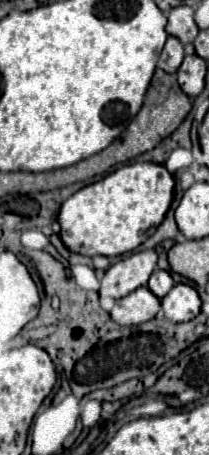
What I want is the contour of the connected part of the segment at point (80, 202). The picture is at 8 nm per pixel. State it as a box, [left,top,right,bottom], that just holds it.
[60,162,176,256]

